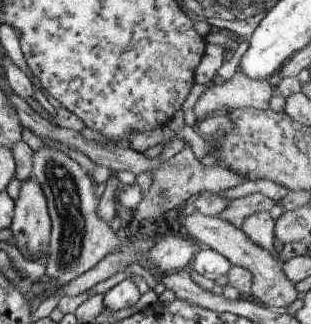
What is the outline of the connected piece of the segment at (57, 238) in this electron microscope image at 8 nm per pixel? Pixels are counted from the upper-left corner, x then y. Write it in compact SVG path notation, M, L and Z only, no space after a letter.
M44 146L31 155L31 179L39 184L45 196L48 215L50 216L50 243L46 249L45 275L57 281L56 287L69 283L89 271L100 259L115 249L121 249L134 237L130 233L121 243L119 237L108 223L97 217L97 197L95 183L74 160L54 147Z

